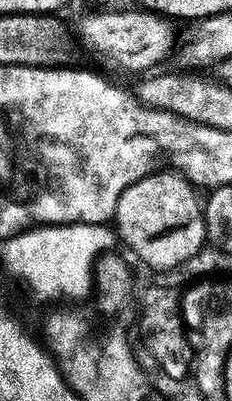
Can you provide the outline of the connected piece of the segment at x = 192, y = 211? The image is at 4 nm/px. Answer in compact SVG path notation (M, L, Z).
M153 170L118 198L114 228L125 244L148 270L166 270L186 262L190 254L205 247L202 196L195 184L179 170Z

